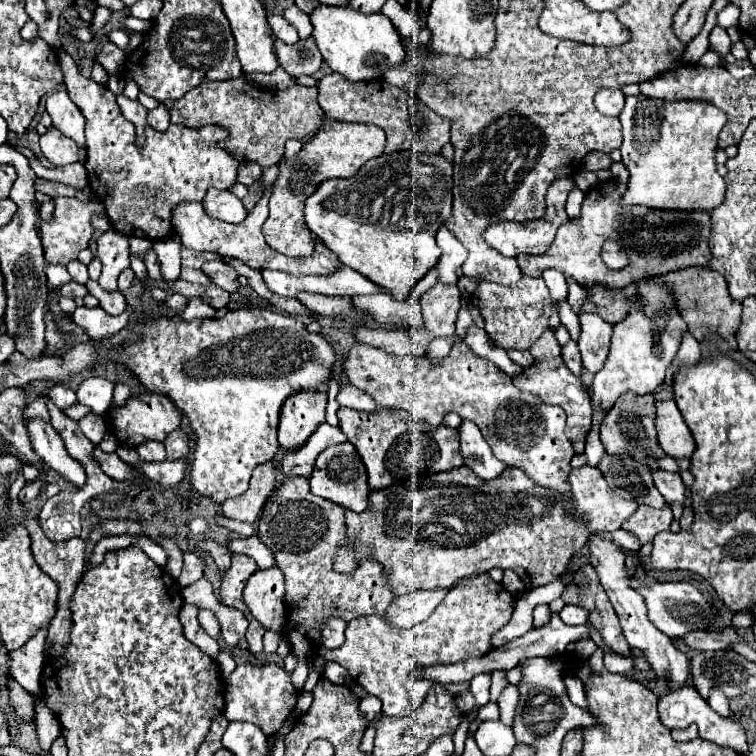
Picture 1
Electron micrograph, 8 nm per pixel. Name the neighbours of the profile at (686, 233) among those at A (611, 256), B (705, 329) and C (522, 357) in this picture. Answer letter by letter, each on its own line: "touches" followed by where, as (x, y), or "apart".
A: touches (622, 248)
B: touches (682, 268)
C: apart

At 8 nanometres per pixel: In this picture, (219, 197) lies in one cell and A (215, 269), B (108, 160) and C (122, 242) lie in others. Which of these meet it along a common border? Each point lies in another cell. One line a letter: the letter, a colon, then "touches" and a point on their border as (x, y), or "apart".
A: apart
B: touches (215, 187)
C: apart

